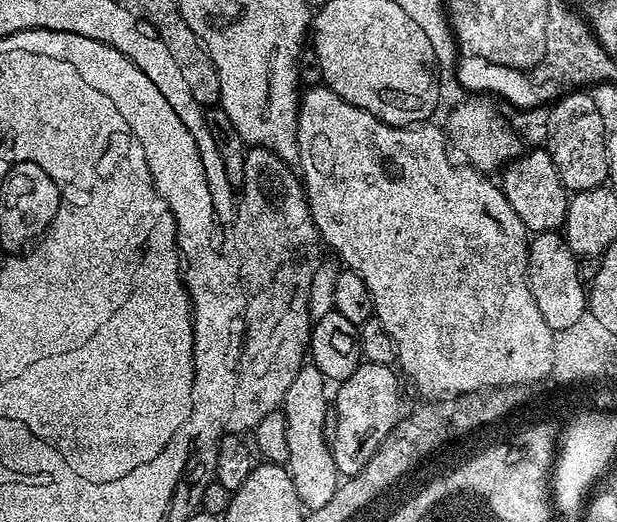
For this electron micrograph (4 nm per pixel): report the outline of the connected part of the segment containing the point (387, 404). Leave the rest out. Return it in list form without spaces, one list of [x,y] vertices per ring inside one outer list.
[[[363,360],[353,376],[338,383],[336,390],[339,391],[333,394],[337,436],[333,436],[329,449],[340,475],[350,476],[361,472],[400,422],[399,382],[400,375],[391,366]]]

